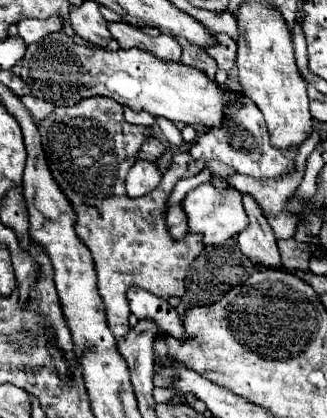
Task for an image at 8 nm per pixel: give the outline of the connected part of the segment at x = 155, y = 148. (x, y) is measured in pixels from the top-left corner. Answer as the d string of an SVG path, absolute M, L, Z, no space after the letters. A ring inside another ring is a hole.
M146 137L146 141L142 143L136 159L146 159L146 161L156 161L156 157L162 153L162 143L156 139L156 137Z

